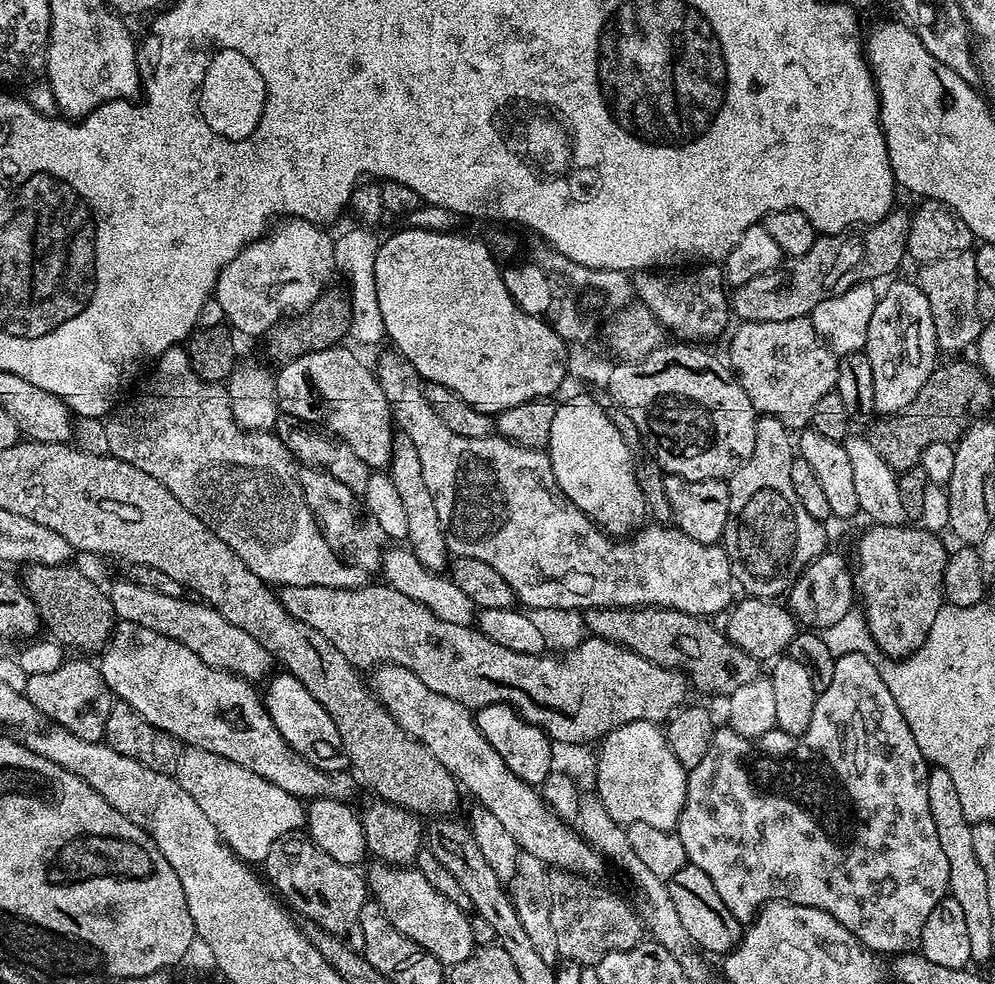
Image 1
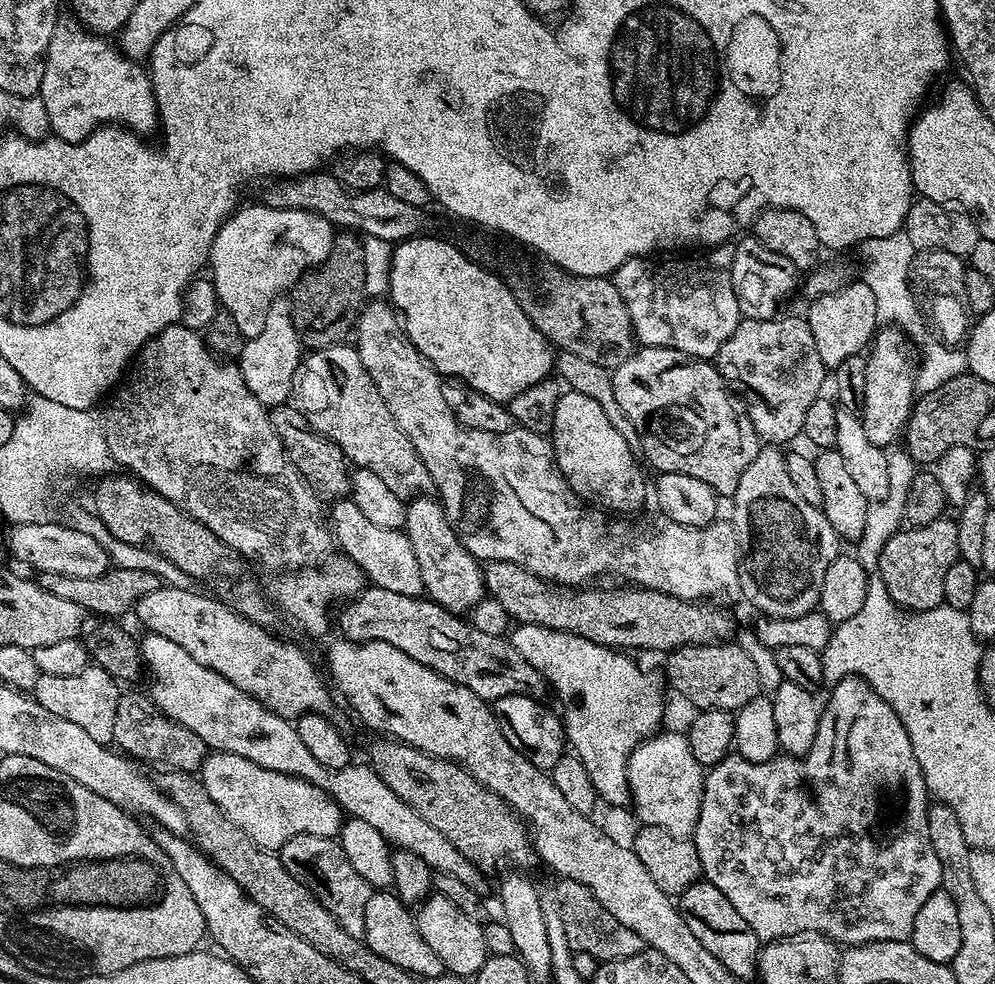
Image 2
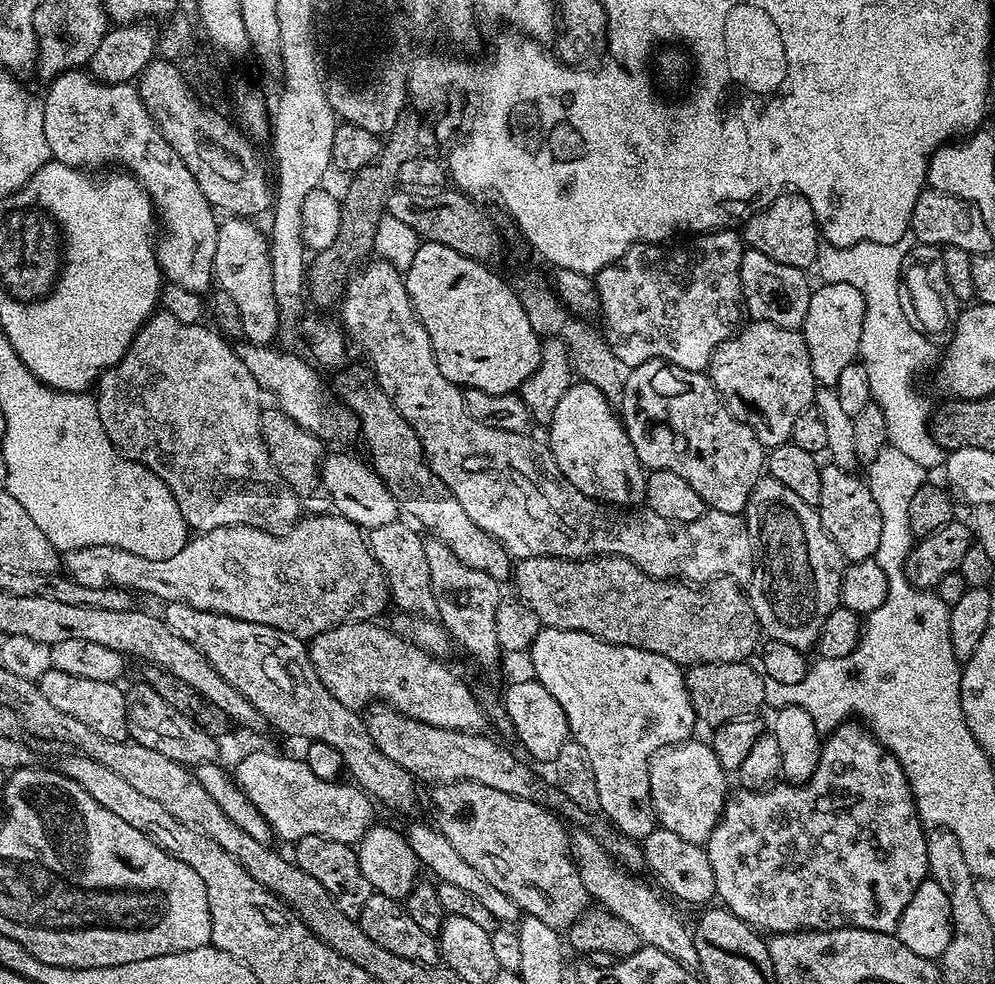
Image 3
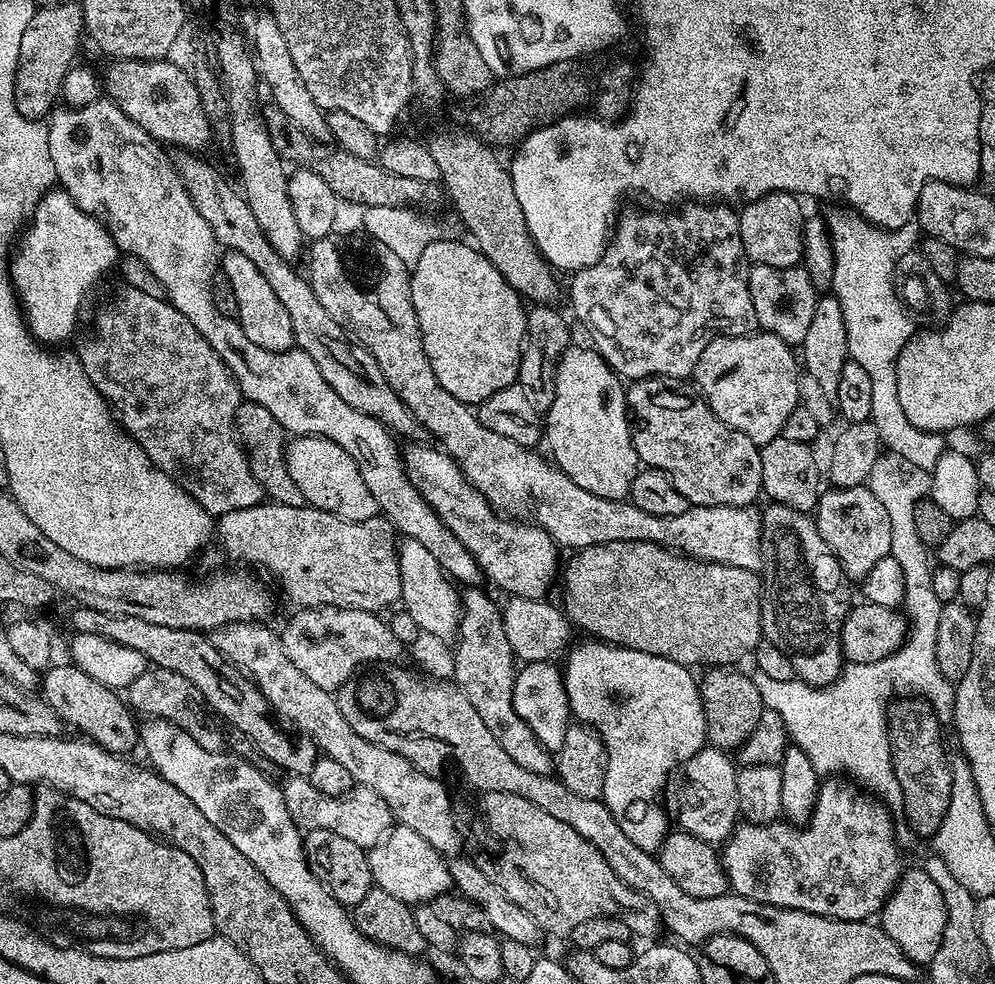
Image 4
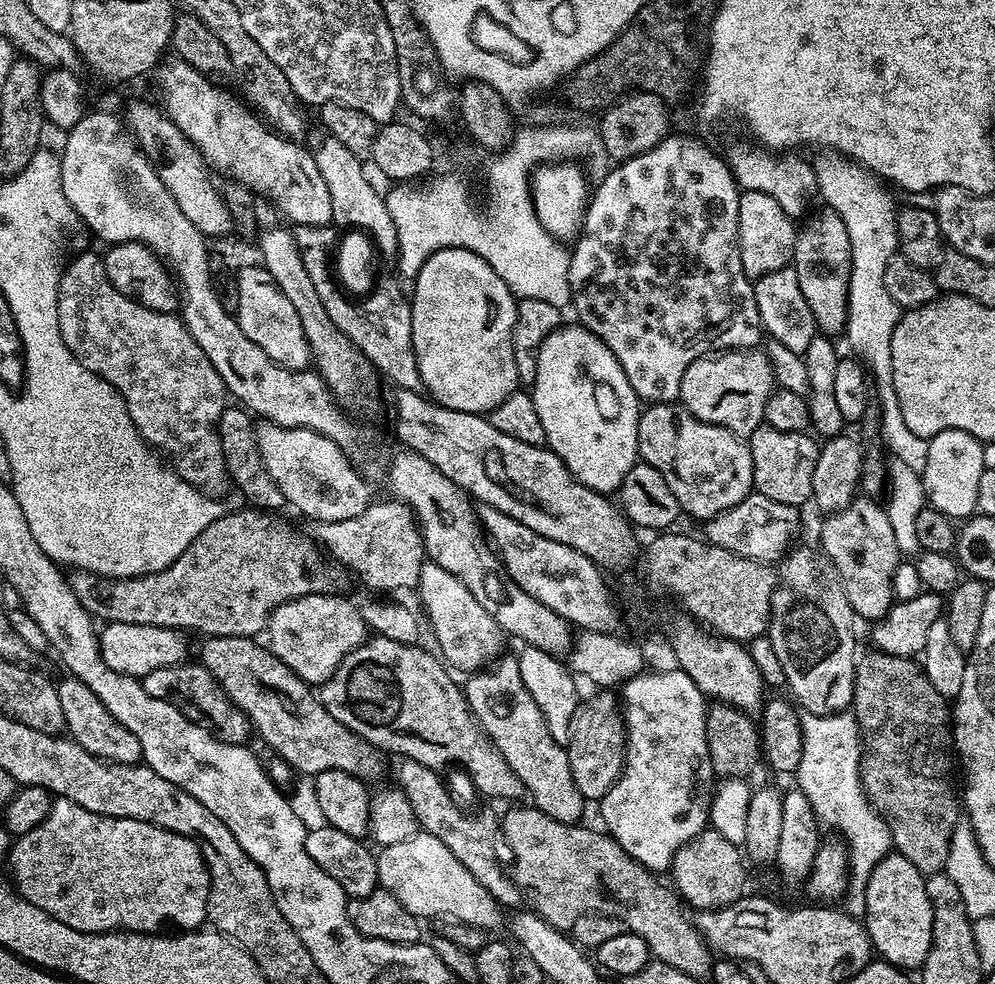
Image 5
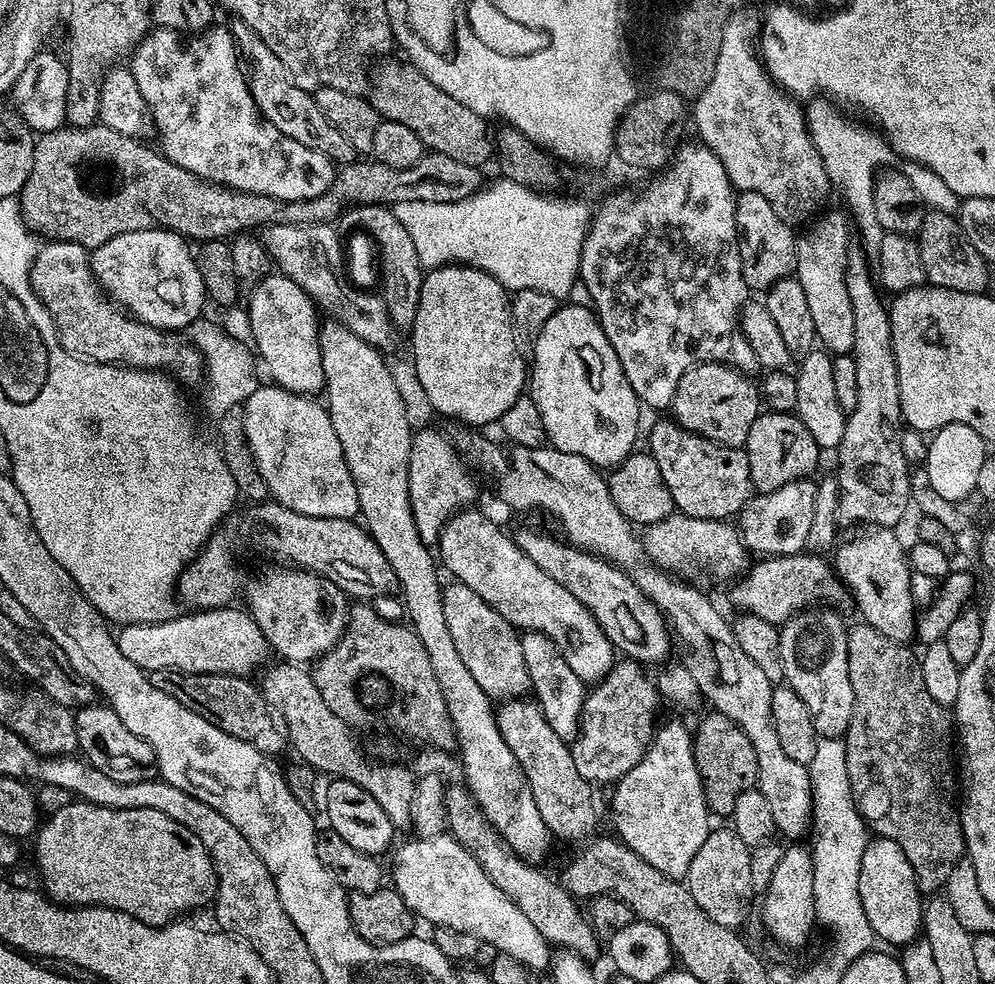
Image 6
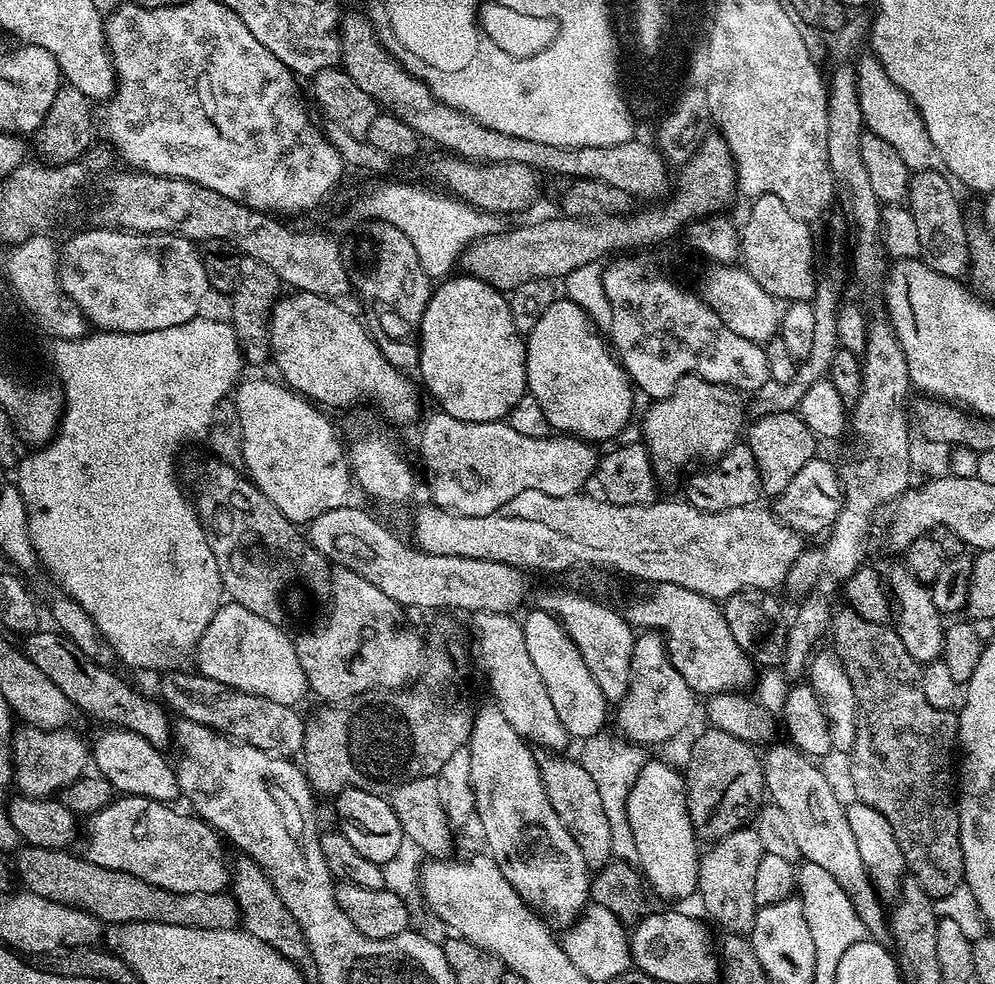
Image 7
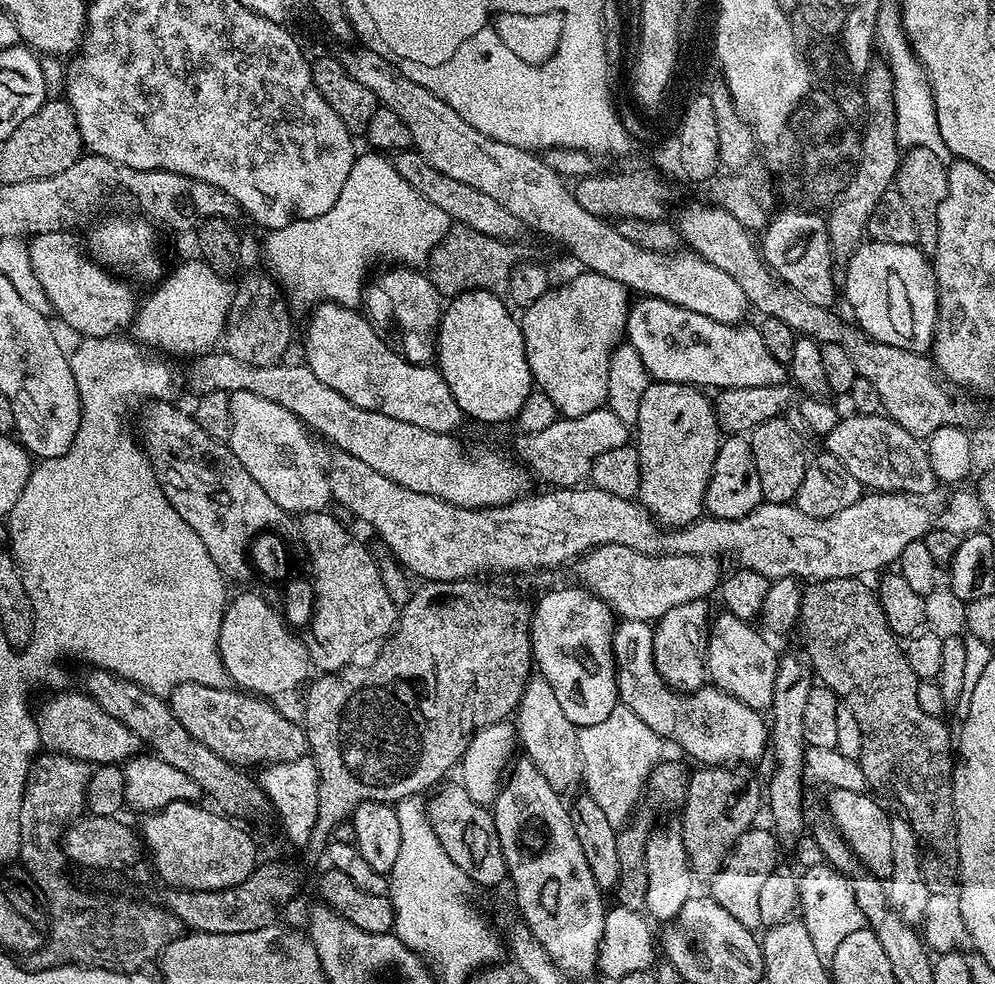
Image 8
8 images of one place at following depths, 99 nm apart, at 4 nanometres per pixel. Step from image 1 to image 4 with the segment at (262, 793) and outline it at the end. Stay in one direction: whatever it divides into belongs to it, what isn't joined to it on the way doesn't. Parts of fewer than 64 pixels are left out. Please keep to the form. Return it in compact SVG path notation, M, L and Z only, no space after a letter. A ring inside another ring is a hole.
M289 775L287 779L282 784L286 810L290 810L290 818L294 818L302 830L330 830L367 850L375 848L394 827L390 806L386 806L374 790L354 786L345 796L331 796L322 794L322 790L314 790L307 776Z

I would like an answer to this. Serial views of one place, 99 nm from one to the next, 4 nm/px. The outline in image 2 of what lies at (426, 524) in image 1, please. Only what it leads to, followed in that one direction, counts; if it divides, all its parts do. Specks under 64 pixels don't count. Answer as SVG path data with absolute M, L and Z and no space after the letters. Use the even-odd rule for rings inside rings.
M425 494L407 501L406 522L402 531L410 538L410 546L414 546L414 558L418 558L418 568L422 570L427 599L440 604L447 612L457 614L467 613L478 601L485 599L484 569L481 561L474 559L470 550L462 546L439 499Z

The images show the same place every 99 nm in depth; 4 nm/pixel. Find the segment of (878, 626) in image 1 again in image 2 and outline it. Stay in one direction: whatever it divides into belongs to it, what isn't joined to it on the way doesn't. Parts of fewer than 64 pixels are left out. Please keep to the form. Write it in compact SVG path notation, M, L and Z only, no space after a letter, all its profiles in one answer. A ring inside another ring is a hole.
M941 518L921 528L905 527L892 535L880 555L879 574L897 606L909 612L925 612L941 604L942 577L958 559L960 551L956 521Z

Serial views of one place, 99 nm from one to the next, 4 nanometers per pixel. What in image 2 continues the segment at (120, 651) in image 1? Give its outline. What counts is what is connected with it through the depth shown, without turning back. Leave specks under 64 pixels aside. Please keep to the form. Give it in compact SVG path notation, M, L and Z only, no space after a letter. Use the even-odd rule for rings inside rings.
M155 634L145 637L145 640L139 641L139 645L150 676L152 672L152 703L171 720L180 722L182 726L198 734L198 738L202 738L209 749L242 755L258 766L266 766L266 770L278 770L282 774L310 781L332 796L336 805L351 819L367 822L399 849L418 854L422 862L431 866L433 873L454 874L454 878L466 882L466 886L474 891L487 893L488 880L484 877L487 875L462 855L454 842L446 838L446 834L434 830L434 826L430 826L430 822L426 822L422 814L406 806L406 802L402 802L402 798L398 798L398 794L394 794L394 790L390 790L390 786L386 786L386 782L378 778L371 763L353 762L345 768L335 770L322 766L322 762L318 762L318 758L314 758L310 750L306 750L293 721L274 714L250 694L238 690L234 682L226 682L222 674L194 662L194 658L190 658L190 654L182 650L182 646L170 642L170 638Z

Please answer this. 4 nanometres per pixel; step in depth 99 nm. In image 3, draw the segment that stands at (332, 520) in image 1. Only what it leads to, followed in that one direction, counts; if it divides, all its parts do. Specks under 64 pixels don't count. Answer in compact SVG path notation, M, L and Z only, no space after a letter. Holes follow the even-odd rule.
M397 518L386 526L367 529L368 549L386 574L391 603L397 604L395 607L401 612L435 617L436 603L434 590L430 590L430 566L426 562L425 537L411 523L408 525L403 522L408 523Z

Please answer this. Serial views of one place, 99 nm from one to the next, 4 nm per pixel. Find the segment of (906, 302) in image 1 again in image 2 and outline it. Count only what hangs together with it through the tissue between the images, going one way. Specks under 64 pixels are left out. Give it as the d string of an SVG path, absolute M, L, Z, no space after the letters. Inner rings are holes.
M894 326L879 329L869 347L866 362L866 387L859 417L863 422L866 438L874 445L886 448L897 441L907 425L916 396L916 360L909 337Z

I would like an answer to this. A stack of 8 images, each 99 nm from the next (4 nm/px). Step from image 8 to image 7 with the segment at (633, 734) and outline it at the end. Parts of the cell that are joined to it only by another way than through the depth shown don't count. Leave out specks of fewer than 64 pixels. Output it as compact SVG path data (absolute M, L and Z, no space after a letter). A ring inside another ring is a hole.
M603 732L583 741L581 745L582 754L578 759L590 778L594 781L594 786L601 795L602 807L605 808L605 815L609 821L611 852L615 860L624 861L632 867L639 867L640 857L638 846L635 845L634 832L628 822L626 814L626 802L628 801L630 790L633 789L634 782L637 781L638 774L646 762L645 752L639 745L625 740L619 735L610 735L610 732Z

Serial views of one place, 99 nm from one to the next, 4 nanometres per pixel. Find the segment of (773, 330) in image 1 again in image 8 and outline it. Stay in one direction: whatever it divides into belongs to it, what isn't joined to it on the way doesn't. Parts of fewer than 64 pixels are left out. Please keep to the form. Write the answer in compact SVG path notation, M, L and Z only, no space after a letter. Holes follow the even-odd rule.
M649 383L638 406L634 425L634 447L640 459L640 490L638 503L657 524L665 529L684 528L705 515L704 495L714 470L714 458L720 449L722 429L717 423L716 409L699 387L690 384Z

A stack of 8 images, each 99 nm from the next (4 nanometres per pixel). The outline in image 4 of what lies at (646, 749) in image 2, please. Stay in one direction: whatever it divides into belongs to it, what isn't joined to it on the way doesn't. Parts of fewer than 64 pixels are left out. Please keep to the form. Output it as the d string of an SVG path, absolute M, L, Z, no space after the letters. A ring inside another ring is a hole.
M704 747L698 754L694 754L694 758L684 761L678 775L666 788L666 808L674 814L675 823L677 820L680 823L677 825L683 831L694 834L713 846L723 845L728 835L735 830L740 816L736 781L738 768L734 760L732 765L728 756L731 755L727 751Z

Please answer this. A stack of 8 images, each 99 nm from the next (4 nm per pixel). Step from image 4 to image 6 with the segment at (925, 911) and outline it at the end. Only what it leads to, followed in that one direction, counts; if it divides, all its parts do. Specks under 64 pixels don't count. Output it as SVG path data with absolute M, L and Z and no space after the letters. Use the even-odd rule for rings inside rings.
M885 836L869 839L862 856L862 870L858 874L858 898L862 898L862 910L866 914L866 922L870 922L870 930L875 939L903 946L911 944L921 935L924 922L922 893L916 881L914 866L910 866L906 854L902 854L898 842L890 842L890 838Z

